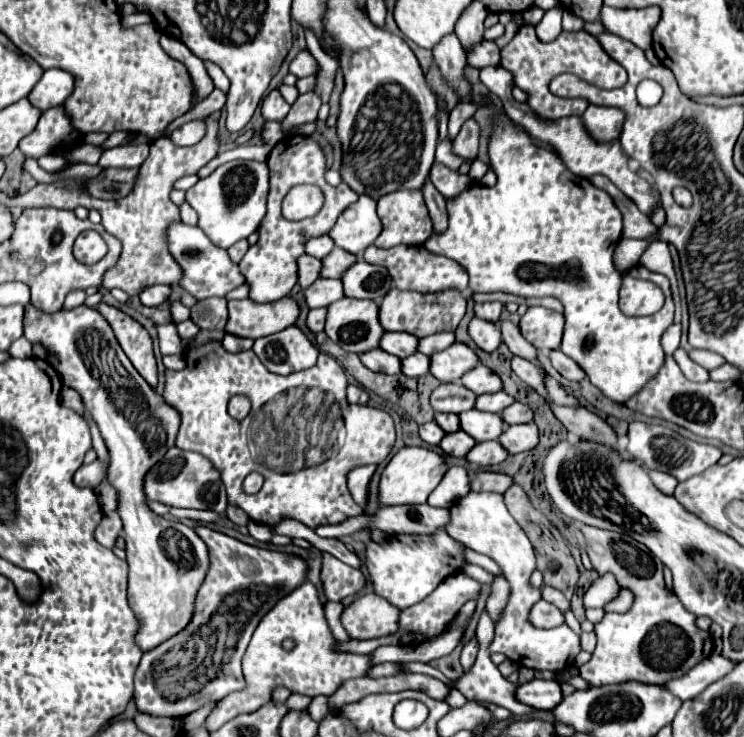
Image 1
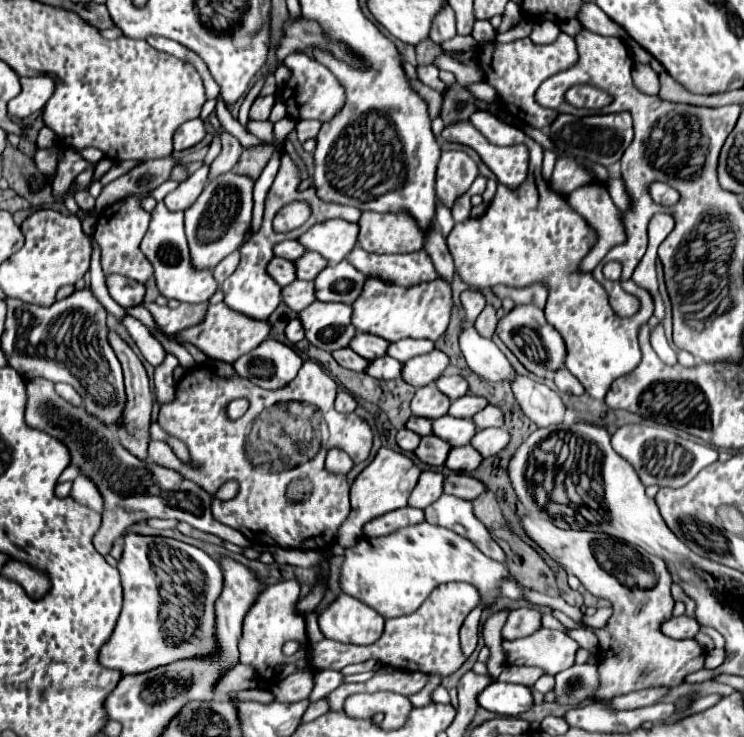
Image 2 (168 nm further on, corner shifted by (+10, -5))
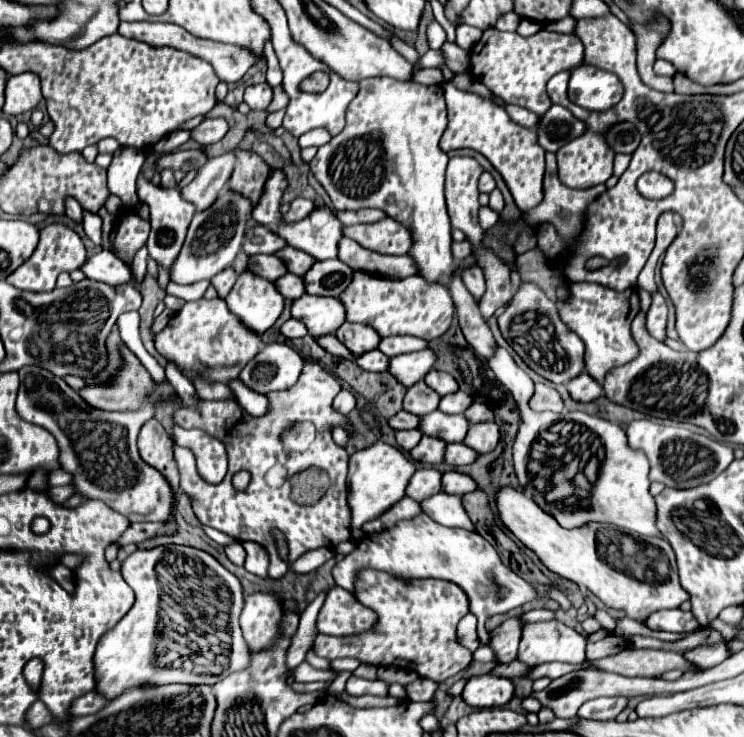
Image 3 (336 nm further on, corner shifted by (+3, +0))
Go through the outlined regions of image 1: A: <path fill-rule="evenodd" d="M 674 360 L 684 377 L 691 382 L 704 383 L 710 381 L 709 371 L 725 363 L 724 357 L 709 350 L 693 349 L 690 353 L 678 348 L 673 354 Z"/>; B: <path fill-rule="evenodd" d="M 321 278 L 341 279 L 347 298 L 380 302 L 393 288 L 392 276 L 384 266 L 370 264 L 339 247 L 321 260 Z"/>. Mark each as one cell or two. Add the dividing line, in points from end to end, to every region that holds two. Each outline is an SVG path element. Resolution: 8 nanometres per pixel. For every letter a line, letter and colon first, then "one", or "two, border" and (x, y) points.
A: two, border (688, 353), (694, 361), (708, 371)
B: two, border (359, 257), (344, 272), (341, 279)

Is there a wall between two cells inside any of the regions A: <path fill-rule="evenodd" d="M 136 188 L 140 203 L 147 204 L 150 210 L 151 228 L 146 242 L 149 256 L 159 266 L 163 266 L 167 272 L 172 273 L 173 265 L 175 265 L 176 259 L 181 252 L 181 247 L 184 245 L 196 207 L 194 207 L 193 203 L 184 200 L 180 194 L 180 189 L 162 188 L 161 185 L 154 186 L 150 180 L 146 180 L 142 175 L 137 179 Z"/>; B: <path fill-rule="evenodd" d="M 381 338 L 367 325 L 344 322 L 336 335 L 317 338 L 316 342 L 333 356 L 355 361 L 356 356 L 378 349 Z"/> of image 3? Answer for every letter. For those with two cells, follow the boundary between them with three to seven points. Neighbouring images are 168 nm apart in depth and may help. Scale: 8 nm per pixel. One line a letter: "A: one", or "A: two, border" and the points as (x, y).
A: one
B: two, border (336, 335), (345, 346), (356, 355)

